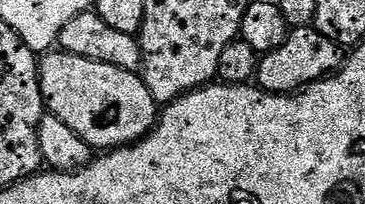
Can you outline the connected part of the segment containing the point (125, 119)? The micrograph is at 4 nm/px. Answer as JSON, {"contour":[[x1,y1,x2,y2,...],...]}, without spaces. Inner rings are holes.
{"contour":[[50,52,41,59,42,99,46,102,47,111,55,114,64,124,76,132,92,148,99,146,99,151,106,152,111,148,121,148,137,144,154,129,160,117,159,103,155,102,152,92,148,92,145,82,133,70,116,68,112,64,100,64,84,60,84,56,65,52]]}

